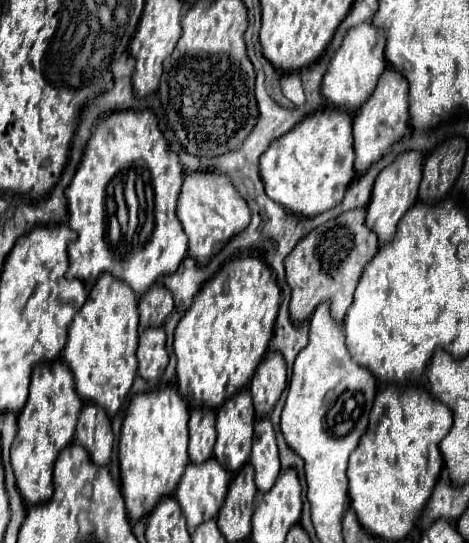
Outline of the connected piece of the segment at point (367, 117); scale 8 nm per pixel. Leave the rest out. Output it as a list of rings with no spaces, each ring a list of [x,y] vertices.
[[[390,67],[380,77],[380,83],[376,85],[376,91],[372,93],[372,99],[356,111],[352,121],[352,135],[354,135],[354,171],[356,175],[362,175],[370,169],[372,163],[382,159],[388,149],[408,131],[408,83],[396,75]]]

